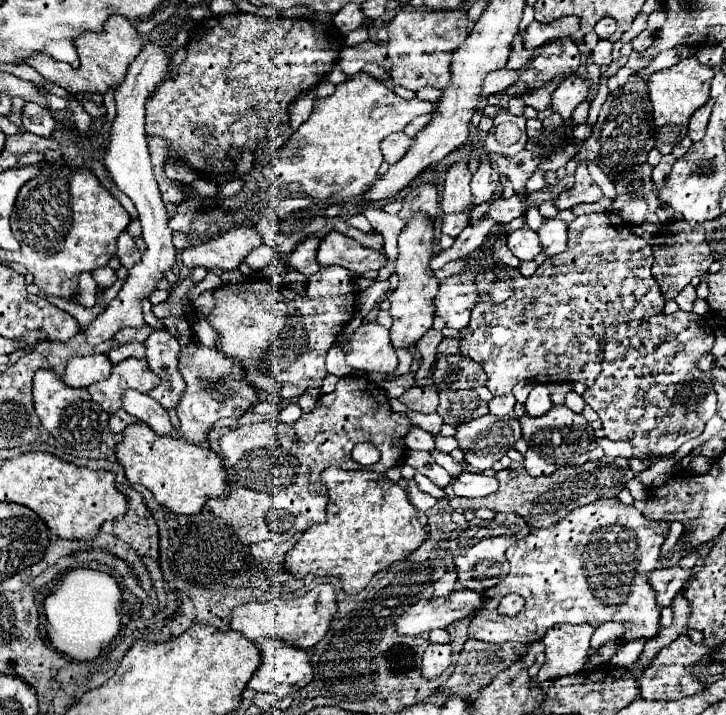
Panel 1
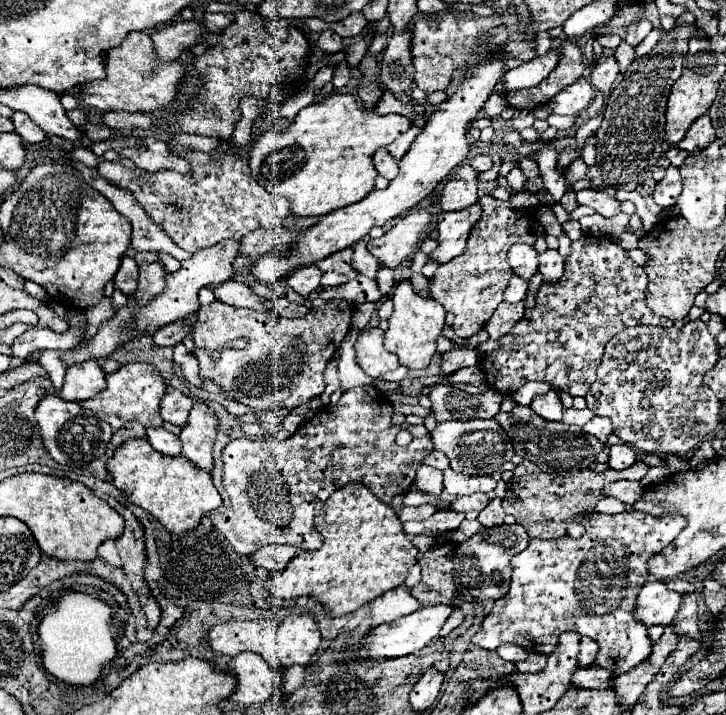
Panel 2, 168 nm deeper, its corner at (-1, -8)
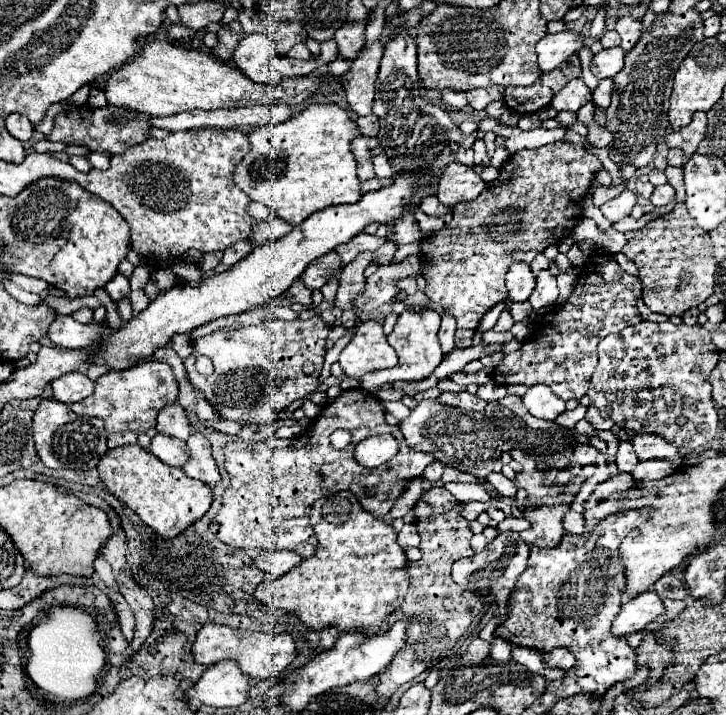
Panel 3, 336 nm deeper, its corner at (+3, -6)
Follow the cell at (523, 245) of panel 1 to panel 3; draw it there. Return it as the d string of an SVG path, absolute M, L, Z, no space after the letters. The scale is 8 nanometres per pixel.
M514 261L506 273L506 287L510 301L526 301L534 291L536 277L528 263Z

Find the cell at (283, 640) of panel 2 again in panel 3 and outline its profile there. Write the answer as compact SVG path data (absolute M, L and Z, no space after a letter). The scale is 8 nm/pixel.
M206 623L194 641L192 647L194 661L202 665L214 665L222 659L234 659L238 661L240 669L248 673L250 677L258 679L272 679L280 677L282 671L296 659L296 641L290 633L268 633L268 631L246 631L246 629L236 629L228 625L216 625L216 623Z

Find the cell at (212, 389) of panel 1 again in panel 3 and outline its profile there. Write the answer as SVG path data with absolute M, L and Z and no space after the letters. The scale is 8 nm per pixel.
M194 431L190 435L190 439L186 441L186 445L188 445L188 451L190 451L190 459L182 469L186 471L188 477L200 479L206 485L214 487L220 481L220 473L218 473L214 457L212 457L208 439L200 431Z

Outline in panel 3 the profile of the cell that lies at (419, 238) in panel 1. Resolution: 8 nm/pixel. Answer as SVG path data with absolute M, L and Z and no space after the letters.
M406 309L404 313L398 315L398 321L394 325L394 331L388 335L388 343L394 347L394 351L398 353L398 365L392 369L384 369L384 371L374 371L366 377L362 377L360 387L376 393L380 389L380 385L384 383L394 383L394 381L420 381L426 379L442 361L444 353L438 341L438 329L440 329L440 315L432 309L420 309L420 311L412 311Z

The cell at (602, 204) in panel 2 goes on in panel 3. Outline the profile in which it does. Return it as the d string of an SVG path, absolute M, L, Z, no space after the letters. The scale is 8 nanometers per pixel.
M622 191L618 197L606 201L606 203L600 207L600 211L604 213L604 217L606 217L610 223L616 223L616 221L620 221L622 217L626 217L626 215L632 211L634 205L636 205L636 195L634 195L632 191Z

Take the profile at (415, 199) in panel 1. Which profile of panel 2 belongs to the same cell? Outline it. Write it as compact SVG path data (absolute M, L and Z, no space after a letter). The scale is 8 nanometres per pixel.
M416 209L406 217L400 217L398 223L380 239L368 239L368 251L386 267L396 269L406 261L414 251L418 251L418 243L430 231L430 213L426 209Z

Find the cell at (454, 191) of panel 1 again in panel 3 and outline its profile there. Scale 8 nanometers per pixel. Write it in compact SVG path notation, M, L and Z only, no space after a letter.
M448 163L440 183L438 183L438 193L436 197L444 207L454 207L462 201L472 201L486 189L486 183L482 181L480 175L476 175L470 167L462 163Z

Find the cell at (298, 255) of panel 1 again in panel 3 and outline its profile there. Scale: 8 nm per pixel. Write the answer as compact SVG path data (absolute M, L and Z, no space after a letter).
M298 279L298 281L294 281L294 285L286 291L286 297L290 299L290 301L294 301L294 303L302 303L302 305L310 305L312 303L312 291Z

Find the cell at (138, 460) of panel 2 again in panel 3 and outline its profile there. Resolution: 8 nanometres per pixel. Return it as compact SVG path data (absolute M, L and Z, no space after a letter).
M140 445L110 449L98 461L98 473L114 497L126 503L148 527L164 537L176 537L188 525L202 519L212 505L212 491L206 483L190 479L180 467L168 467Z

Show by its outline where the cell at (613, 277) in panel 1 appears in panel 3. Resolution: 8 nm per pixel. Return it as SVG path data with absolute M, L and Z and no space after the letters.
M594 255L590 259L590 263L586 265L584 273L578 275L578 285L574 287L570 299L560 305L556 311L550 311L546 315L540 315L534 323L532 323L532 335L520 345L518 351L506 355L500 365L494 369L494 381L498 385L512 385L512 383L522 383L526 387L532 387L536 383L544 383L552 389L552 393L556 393L560 399L568 401L568 399L580 399L586 395L588 387L590 387L590 377L592 371L596 367L596 347L598 341L602 337L606 337L608 333L618 333L620 329L628 327L628 325L636 325L638 321L642 321L636 301L642 297L642 283L638 277L628 275L612 255Z

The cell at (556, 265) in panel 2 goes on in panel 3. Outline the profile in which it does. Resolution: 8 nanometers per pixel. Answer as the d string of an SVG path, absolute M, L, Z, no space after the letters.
M542 269L536 277L536 289L532 291L528 301L536 311L540 311L540 309L552 307L556 303L556 299L558 299L556 277L548 269Z

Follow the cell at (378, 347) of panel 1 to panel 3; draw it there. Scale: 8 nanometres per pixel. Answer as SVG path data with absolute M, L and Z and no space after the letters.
M364 321L356 327L352 341L344 347L338 361L346 377L362 379L366 373L388 369L398 363L398 355L388 345L378 321Z

